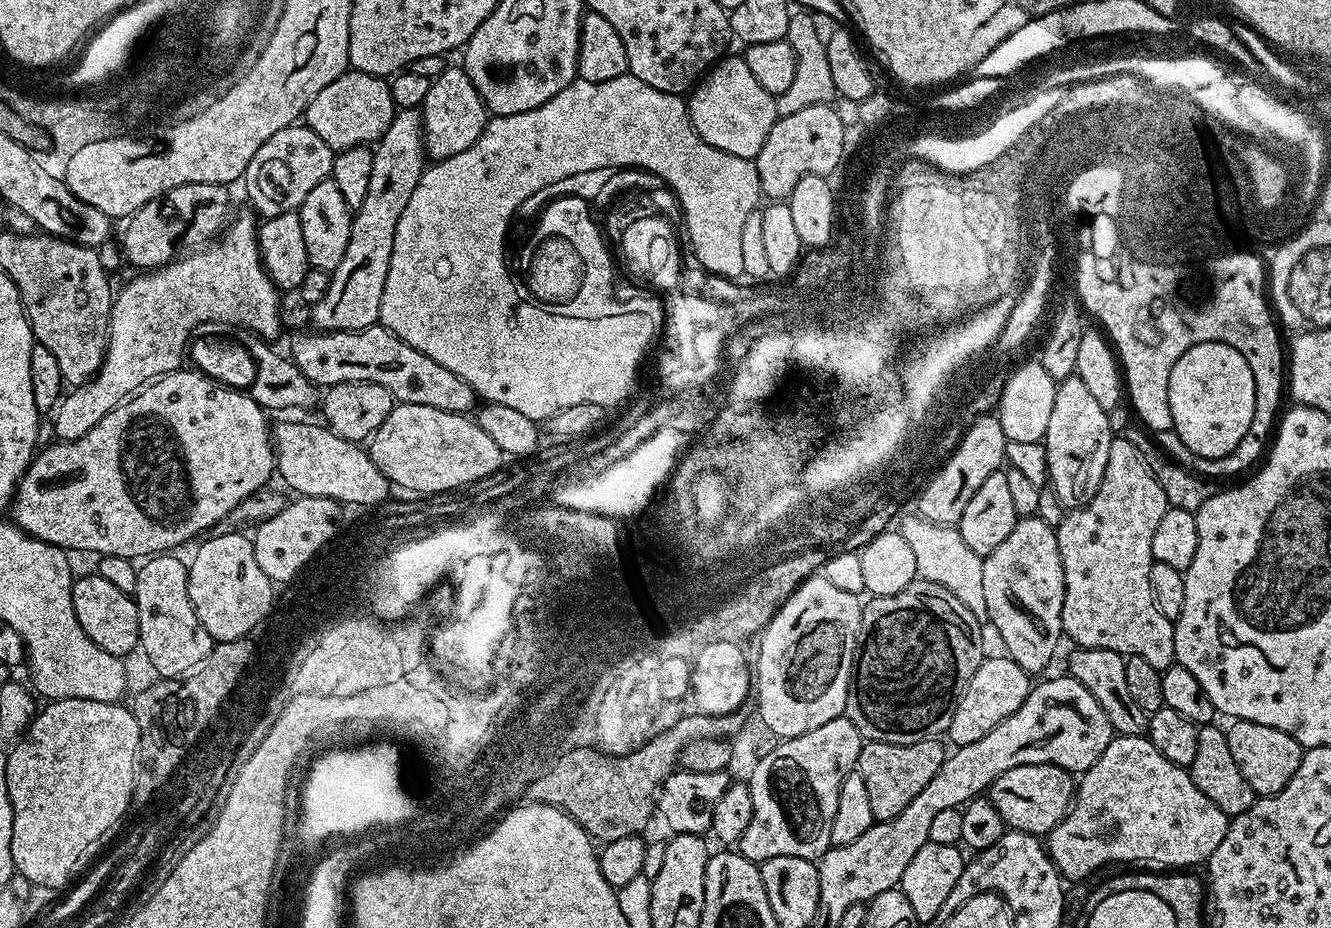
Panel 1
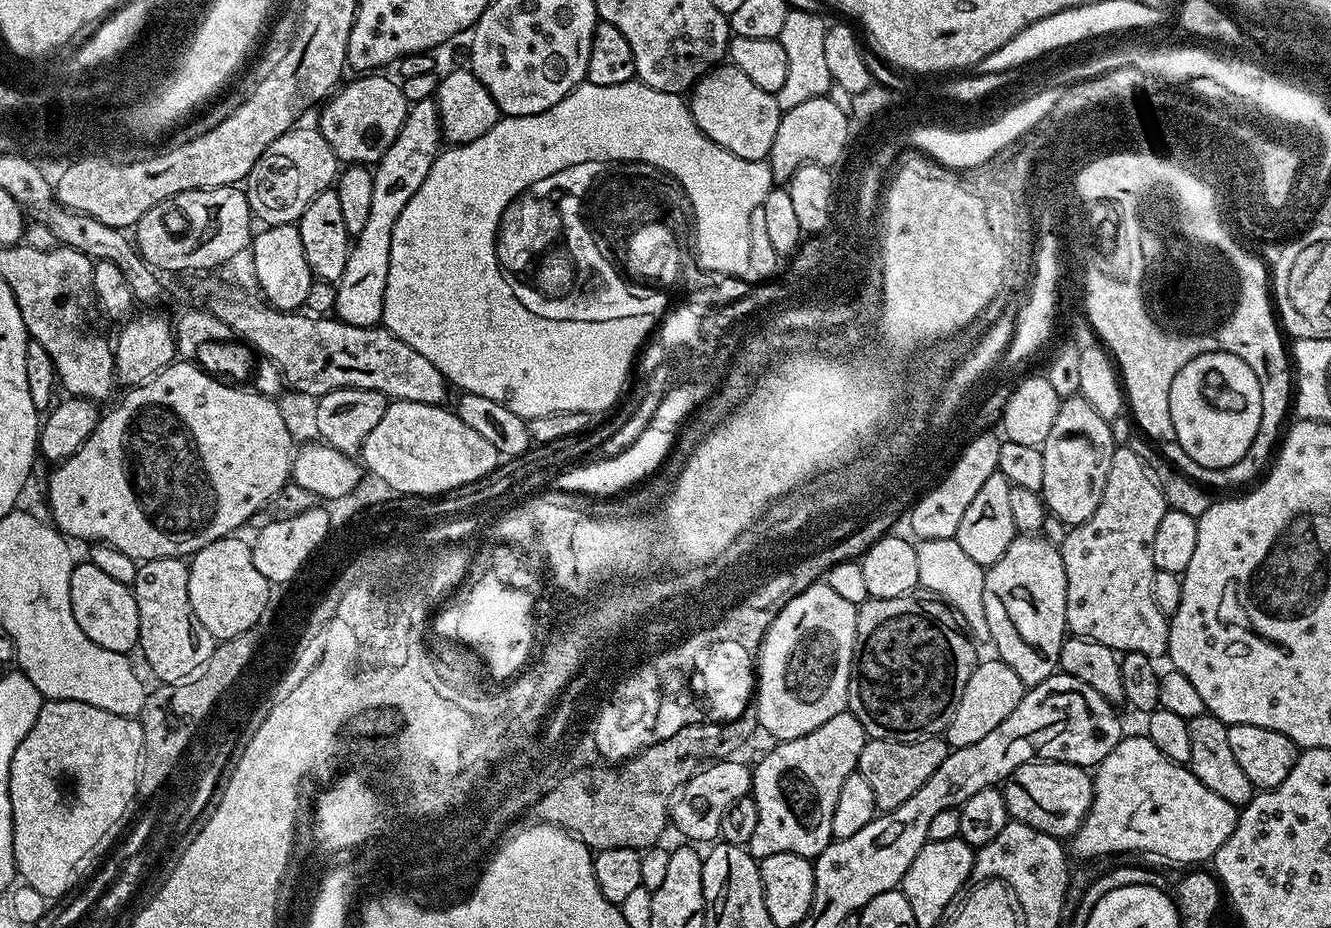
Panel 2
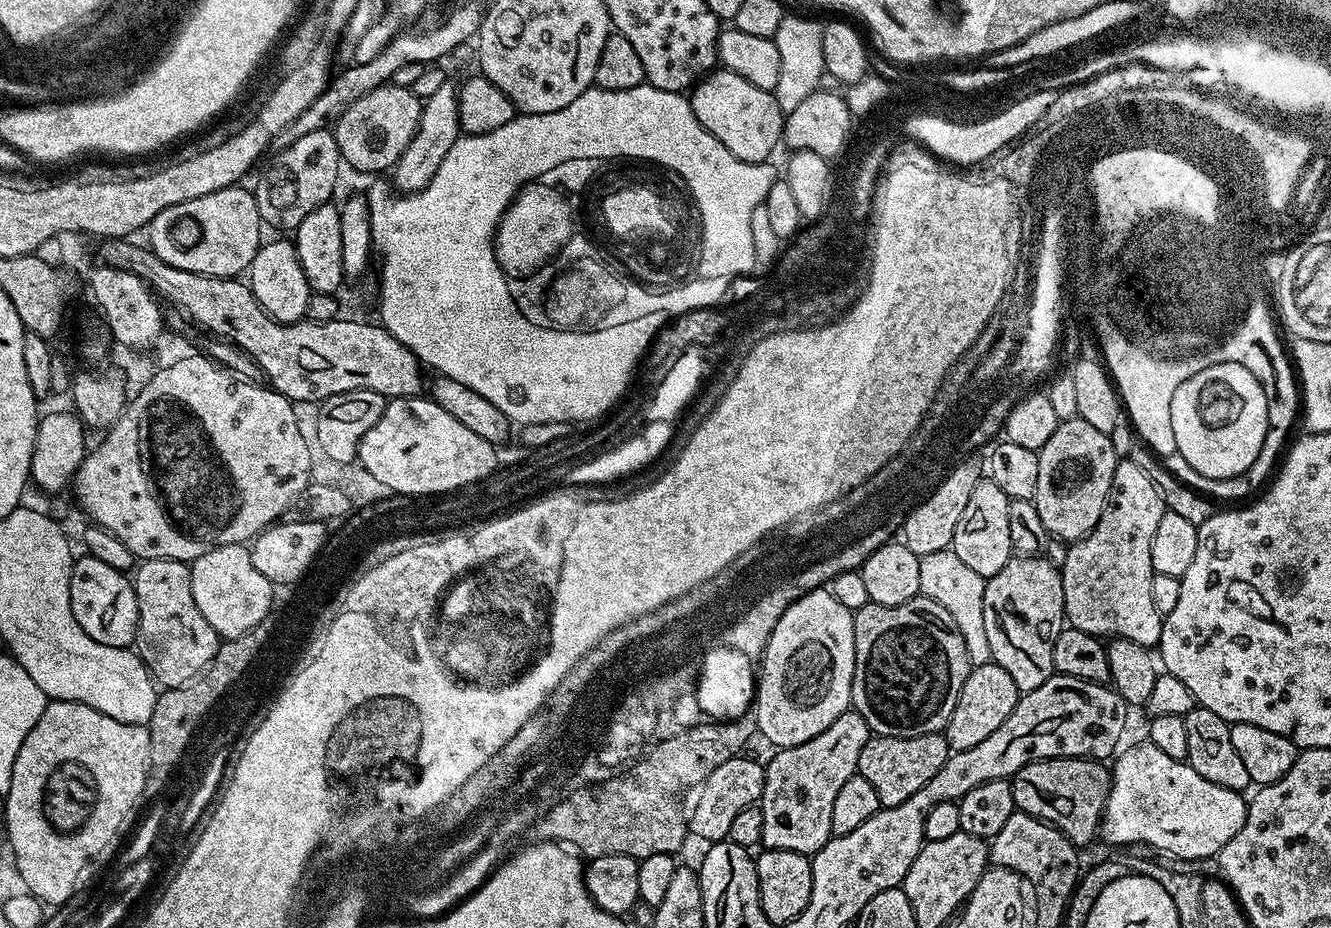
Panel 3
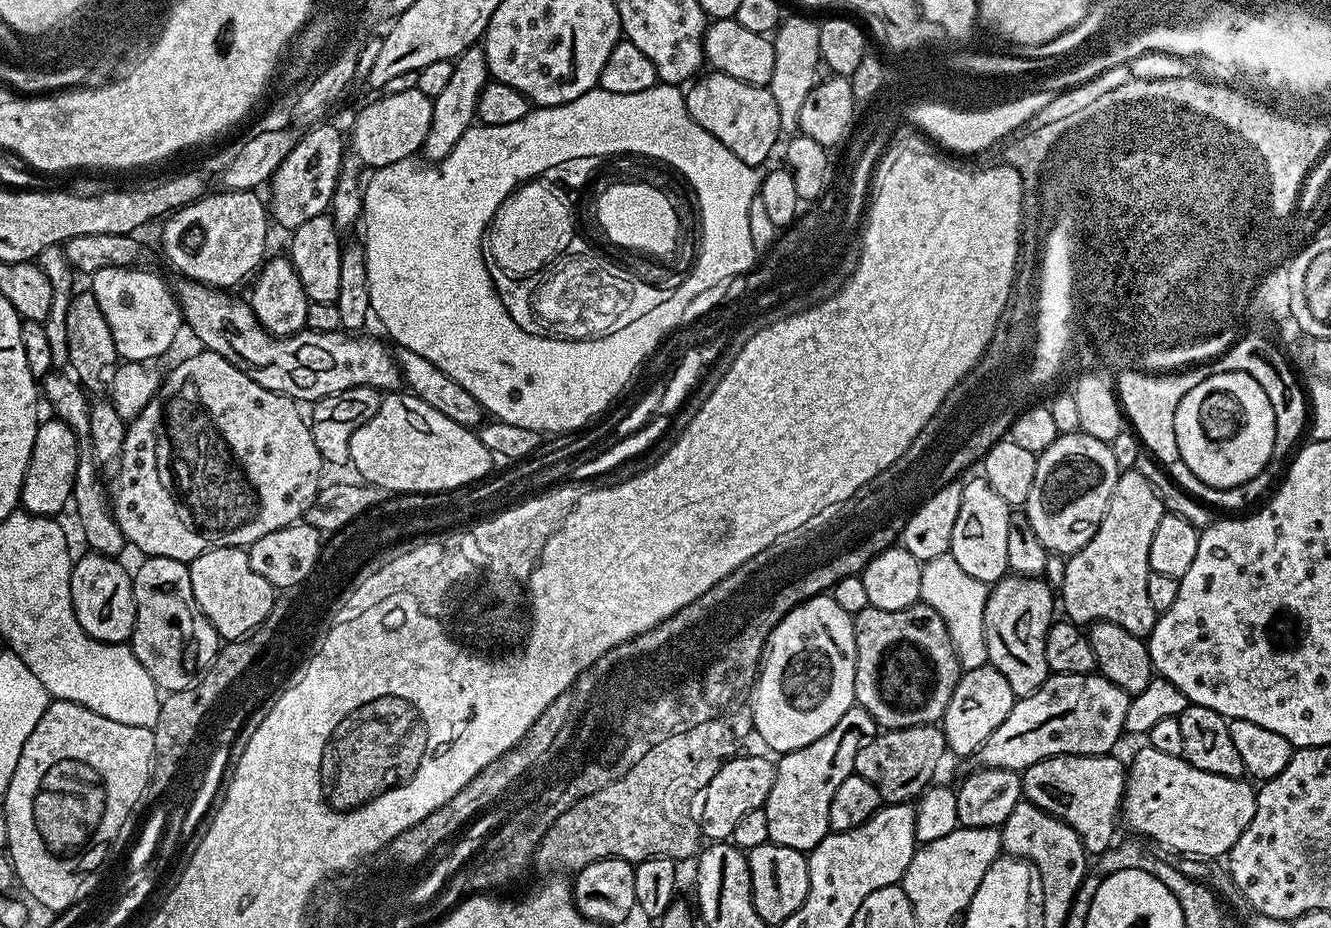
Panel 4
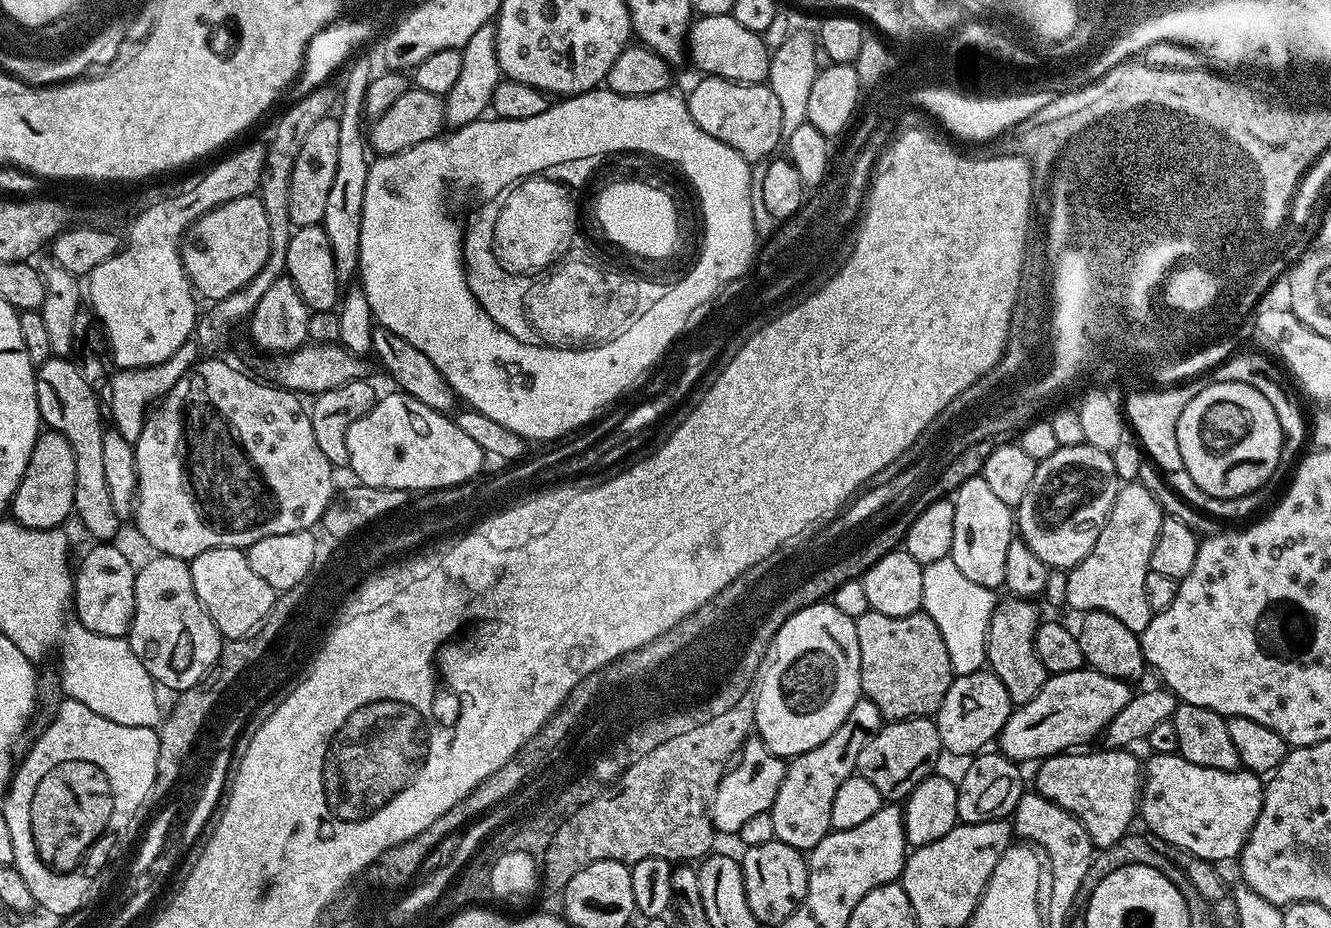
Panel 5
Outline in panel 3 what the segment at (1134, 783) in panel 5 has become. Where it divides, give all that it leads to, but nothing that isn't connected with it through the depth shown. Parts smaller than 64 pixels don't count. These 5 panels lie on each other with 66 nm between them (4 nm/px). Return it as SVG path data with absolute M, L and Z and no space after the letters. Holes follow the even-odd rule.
M1091 758L1033 760L1010 777L1017 809L1054 825L1074 845L1088 844L1097 839L1108 797L1110 772L1104 767Z

